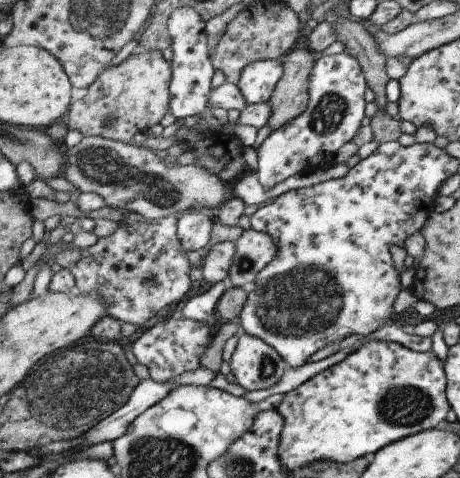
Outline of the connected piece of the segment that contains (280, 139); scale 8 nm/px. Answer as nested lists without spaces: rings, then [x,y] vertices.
[[[353,55],[319,56],[310,74],[310,101],[303,114],[284,128],[270,133],[257,150],[256,181],[263,191],[274,188],[290,176],[327,170],[342,146],[353,142],[366,118],[366,92],[369,84],[361,63]]]

